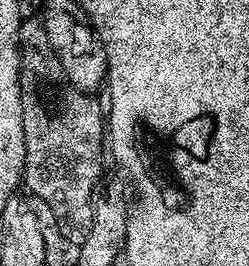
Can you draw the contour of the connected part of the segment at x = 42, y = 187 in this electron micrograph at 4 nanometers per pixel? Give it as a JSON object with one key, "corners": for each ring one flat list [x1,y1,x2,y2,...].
{"corners":[[35,16,35,18,26,17,24,21,21,23,21,27,19,28,19,44,21,45,21,99,23,100,23,140,25,141,25,176,23,179,23,186,24,189,27,191,30,190,28,193,32,195,32,197,38,198,39,200,47,200,47,204,51,204,51,212,55,212,55,220,59,220,59,232,65,238,66,243,70,247,79,248,85,241,87,240,87,236,91,236,91,224,93,223,93,207,95,202,95,197,93,198,93,193,97,190,97,181,101,178,101,146,103,150,103,143,106,141,107,138,107,118,106,115,103,113,103,106,96,102,94,95,92,93,85,93,81,91,79,88,75,86,67,78,67,74,63,70,62,64,60,64,60,58,56,55,55,49,51,48,51,43,47,38,47,32,44,30,44,24,40,17]]}

